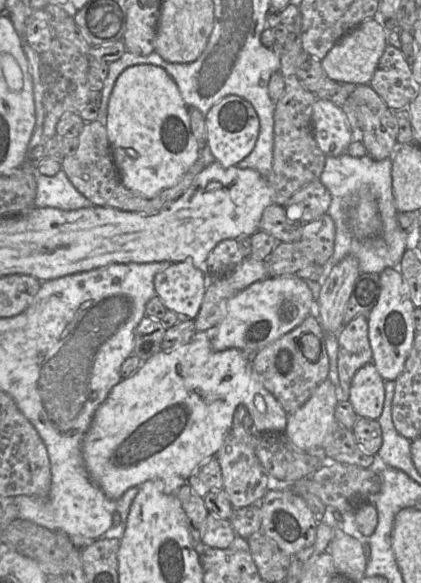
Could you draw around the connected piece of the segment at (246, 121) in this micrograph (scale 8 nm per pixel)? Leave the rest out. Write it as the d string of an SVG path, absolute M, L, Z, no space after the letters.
M228 95L212 106L205 115L207 143L215 158L224 167L236 166L253 150L260 129L256 111L252 105L237 95Z

